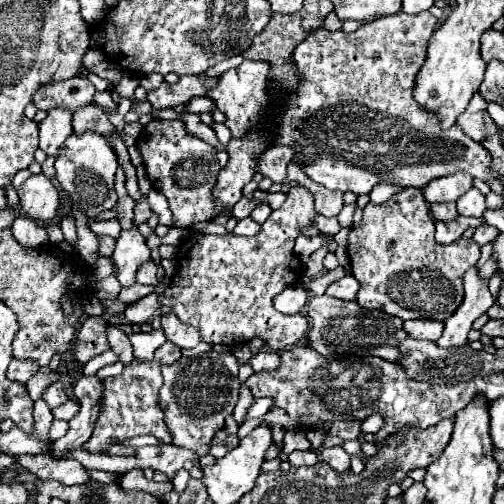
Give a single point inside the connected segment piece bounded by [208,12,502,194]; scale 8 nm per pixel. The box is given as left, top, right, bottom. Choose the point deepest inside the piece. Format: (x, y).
(352, 118)

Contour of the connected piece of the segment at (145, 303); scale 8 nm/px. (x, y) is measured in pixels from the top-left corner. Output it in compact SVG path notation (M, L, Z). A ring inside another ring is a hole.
M148 294L146 298L126 306L124 314L126 314L126 320L130 324L146 324L154 314L158 314L160 310L160 300L158 300L158 294Z

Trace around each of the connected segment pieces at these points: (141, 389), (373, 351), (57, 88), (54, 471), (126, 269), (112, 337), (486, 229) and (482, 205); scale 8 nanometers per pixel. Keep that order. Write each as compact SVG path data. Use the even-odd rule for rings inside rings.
M174 342L162 344L154 358L148 362L142 362L134 358L128 366L124 366L122 374L106 378L104 380L104 400L100 400L100 416L96 420L94 432L90 440L84 444L88 452L104 452L110 446L118 442L126 442L130 438L136 438L140 434L152 434L158 436L160 440L172 440L172 434L168 432L168 426L164 424L164 412L158 404L158 392L162 384L160 368L164 364L172 364L182 358L182 350Z
M346 274L344 278L330 284L326 294L310 296L308 308L306 308L306 314L310 318L310 330L306 338L308 344L324 356L352 354L352 356L378 356L388 362L402 360L402 352L398 346L408 338L408 334L402 328L404 322L396 316L388 316L386 312L366 310L366 308L360 308L360 304L356 302L344 302L344 300L356 300L358 290L360 290L358 280L352 274Z
M76 76L70 80L42 86L36 92L34 102L40 110L68 108L70 112L76 112L78 108L84 108L94 102L94 92L96 92L96 88L88 78Z
M24 454L24 456L16 456L16 462L36 474L40 480L56 480L64 486L74 486L74 484L84 484L88 480L92 480L90 476L86 476L86 468L72 460L72 458L52 458L50 454Z
M136 228L134 230L122 230L120 238L116 240L112 260L116 264L118 282L124 288L132 286L136 282L138 266L150 260L150 248L146 246L144 236Z
M114 326L108 328L108 342L110 342L112 352L120 358L122 364L128 364L128 362L134 358L134 354L132 354L132 344L130 344L128 336L126 336L122 330L118 330L118 328L114 328Z
M484 224L484 226L476 228L476 234L474 234L474 242L476 242L478 246L484 246L484 244L492 242L496 236L498 236L498 230L496 230L496 228L492 228L492 226L488 226L488 224Z
M470 188L470 192L460 196L456 206L458 206L458 212L462 216L482 216L484 210L486 210L486 198L480 190Z

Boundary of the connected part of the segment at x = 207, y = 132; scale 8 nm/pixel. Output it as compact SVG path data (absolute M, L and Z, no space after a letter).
M184 113L181 115L182 120L186 124L186 129L192 135L208 142L211 146L219 150L225 150L221 143L219 142L215 132L211 127L204 124L198 114L194 113Z

